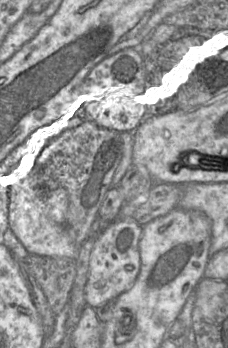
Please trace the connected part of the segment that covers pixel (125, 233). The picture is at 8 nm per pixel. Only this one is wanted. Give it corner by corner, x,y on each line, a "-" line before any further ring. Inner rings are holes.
119,220
106,225
97,237
89,258
88,277
85,285
85,301
94,308
114,301
135,281
141,266
139,241
143,226
133,220

